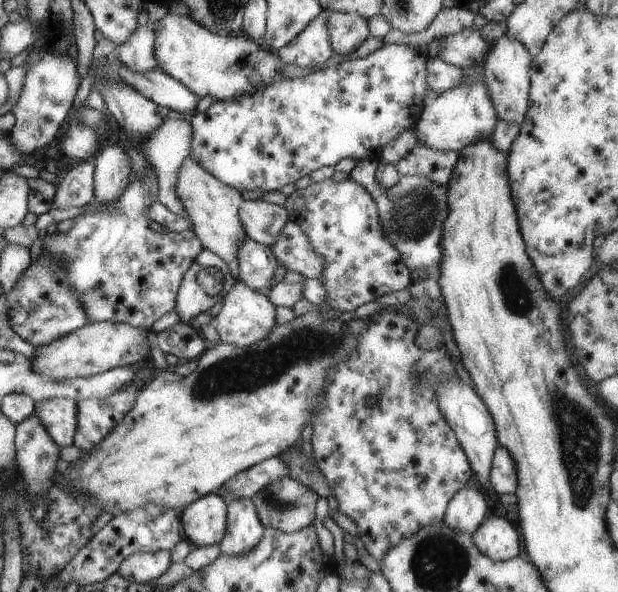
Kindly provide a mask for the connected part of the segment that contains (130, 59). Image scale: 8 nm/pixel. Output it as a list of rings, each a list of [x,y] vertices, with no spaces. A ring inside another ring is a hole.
[[[137,26],[131,35],[117,46],[118,59],[134,72],[144,72],[157,66],[154,35],[150,26]]]

